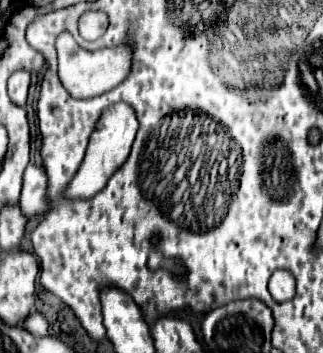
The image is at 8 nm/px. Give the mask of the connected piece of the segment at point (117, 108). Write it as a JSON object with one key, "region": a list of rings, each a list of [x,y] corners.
{"region":[[[124,102],[110,106],[110,110],[104,110],[102,118],[98,120],[98,126],[94,128],[94,134],[90,136],[90,144],[86,148],[84,162],[82,162],[78,174],[74,176],[74,180],[70,182],[66,196],[68,198],[90,198],[90,196],[98,194],[106,186],[110,174],[118,166],[122,166],[122,162],[128,158],[130,146],[132,146],[134,136],[136,136],[136,130],[138,130],[136,114]]]}

